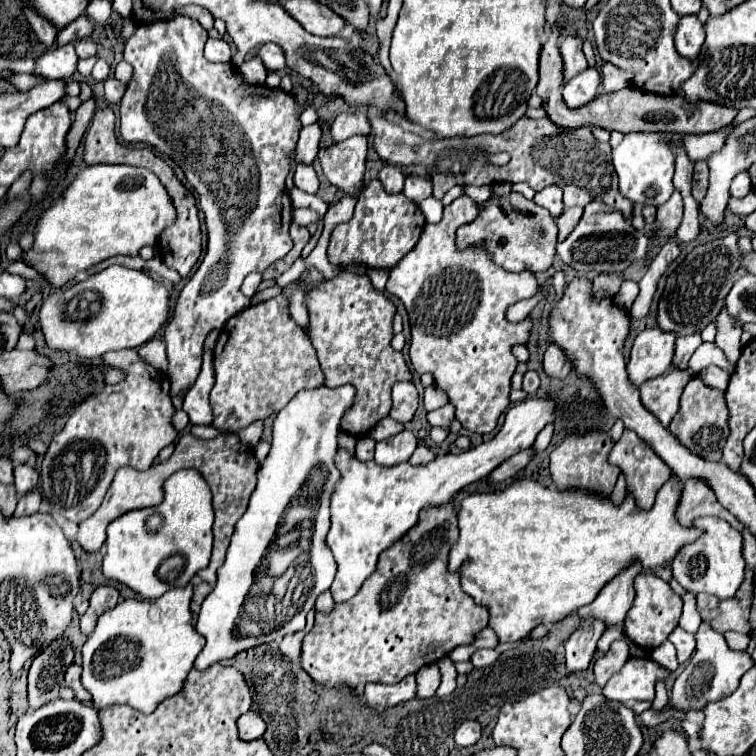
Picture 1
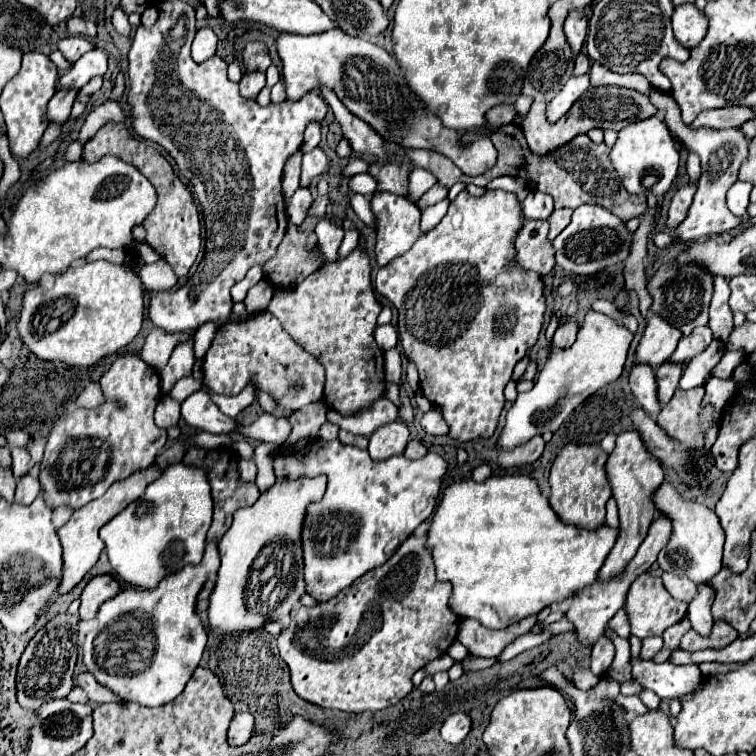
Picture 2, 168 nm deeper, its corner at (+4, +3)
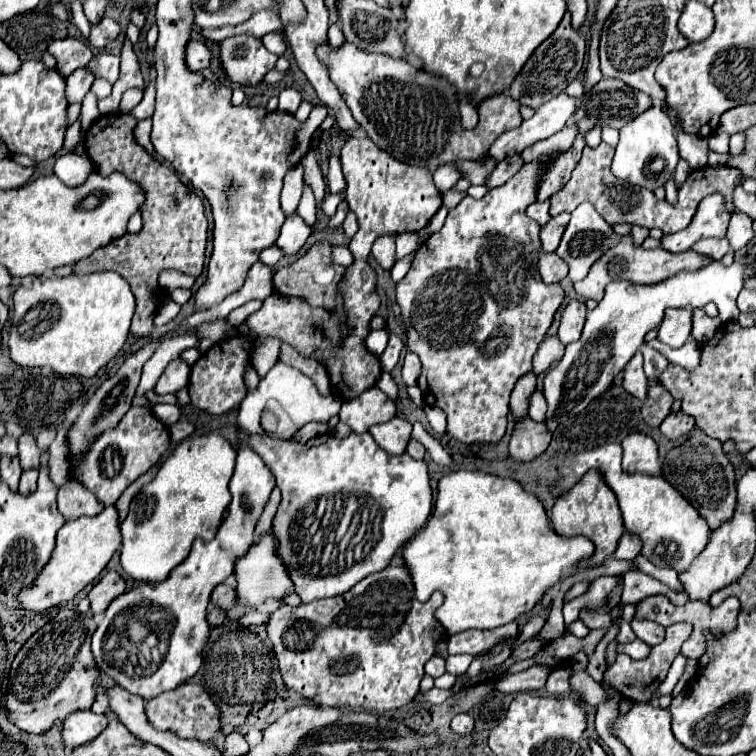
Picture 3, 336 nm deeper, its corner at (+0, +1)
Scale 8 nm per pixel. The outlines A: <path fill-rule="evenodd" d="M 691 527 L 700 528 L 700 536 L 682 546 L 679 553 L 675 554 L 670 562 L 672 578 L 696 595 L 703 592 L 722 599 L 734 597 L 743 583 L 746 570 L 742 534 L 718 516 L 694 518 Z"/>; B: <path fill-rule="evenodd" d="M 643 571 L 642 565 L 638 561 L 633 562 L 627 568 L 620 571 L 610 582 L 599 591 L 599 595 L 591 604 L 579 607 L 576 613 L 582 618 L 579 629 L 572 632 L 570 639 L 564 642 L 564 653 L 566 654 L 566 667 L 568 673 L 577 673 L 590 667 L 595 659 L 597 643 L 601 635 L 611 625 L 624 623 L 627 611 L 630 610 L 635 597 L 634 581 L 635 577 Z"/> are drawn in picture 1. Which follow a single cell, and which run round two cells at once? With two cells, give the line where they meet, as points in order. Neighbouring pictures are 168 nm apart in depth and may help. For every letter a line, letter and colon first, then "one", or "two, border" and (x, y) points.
A: one
B: two, border (582, 619), (595, 617), (608, 627)

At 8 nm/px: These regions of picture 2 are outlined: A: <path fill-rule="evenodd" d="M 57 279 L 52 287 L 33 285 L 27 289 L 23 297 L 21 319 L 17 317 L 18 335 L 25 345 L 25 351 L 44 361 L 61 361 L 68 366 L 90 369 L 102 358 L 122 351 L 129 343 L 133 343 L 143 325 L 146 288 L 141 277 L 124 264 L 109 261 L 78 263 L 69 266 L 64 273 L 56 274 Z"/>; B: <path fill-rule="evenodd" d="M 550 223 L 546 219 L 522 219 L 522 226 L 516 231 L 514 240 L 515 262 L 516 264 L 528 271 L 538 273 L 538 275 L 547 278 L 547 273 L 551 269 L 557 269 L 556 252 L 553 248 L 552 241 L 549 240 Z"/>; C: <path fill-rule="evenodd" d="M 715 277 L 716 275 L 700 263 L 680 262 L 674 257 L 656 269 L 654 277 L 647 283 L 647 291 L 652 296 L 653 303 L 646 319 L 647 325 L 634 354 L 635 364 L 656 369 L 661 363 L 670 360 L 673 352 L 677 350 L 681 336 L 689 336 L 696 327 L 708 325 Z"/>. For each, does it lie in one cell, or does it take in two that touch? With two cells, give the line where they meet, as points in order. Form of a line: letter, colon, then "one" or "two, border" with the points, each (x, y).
A: one
B: one
C: two, border (648, 316), (652, 313), (658, 314), (672, 324), (682, 335)

